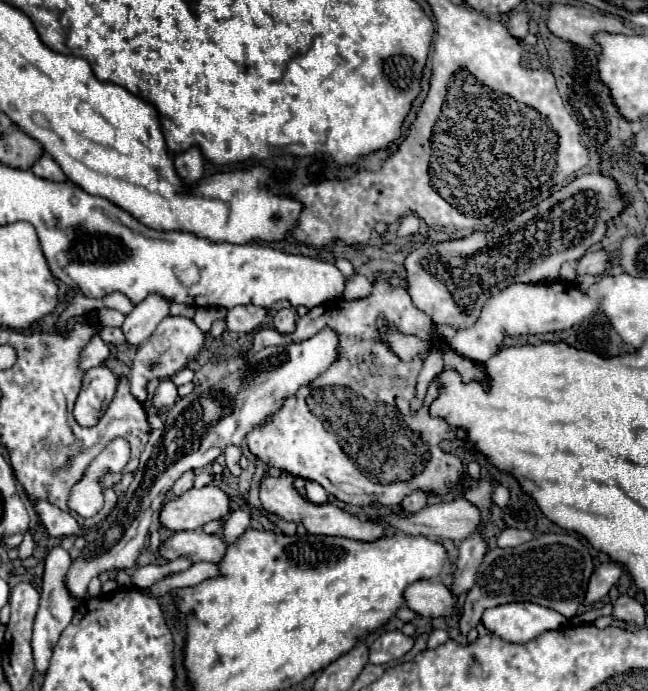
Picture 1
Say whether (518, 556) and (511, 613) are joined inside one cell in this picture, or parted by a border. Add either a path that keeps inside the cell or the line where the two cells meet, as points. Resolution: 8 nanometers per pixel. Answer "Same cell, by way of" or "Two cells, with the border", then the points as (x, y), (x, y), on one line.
Two cells, with the border (480, 626), (483, 613), (487, 609), (514, 602), (533, 602), (546, 608), (552, 608), (552, 610), (556, 610), (556, 612), (559, 612), (570, 622)

